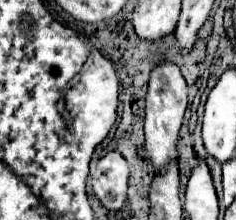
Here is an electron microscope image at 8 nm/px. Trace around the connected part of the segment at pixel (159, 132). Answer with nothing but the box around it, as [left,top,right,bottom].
[145,60,187,170]

